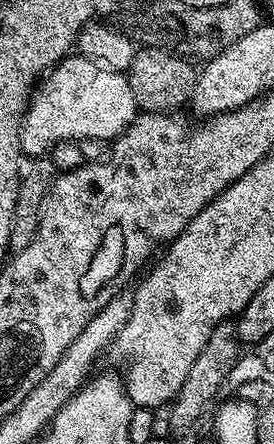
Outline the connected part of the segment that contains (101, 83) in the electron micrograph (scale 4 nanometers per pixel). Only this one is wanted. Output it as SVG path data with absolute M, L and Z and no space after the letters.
M68 55L42 78L41 84L34 90L31 106L23 116L21 147L28 158L33 158L50 154L52 150L59 147L57 145L62 146L68 142L110 143L130 127L136 116L137 106L133 99L133 91L122 72L109 69L97 61L90 61L88 57L82 55Z

